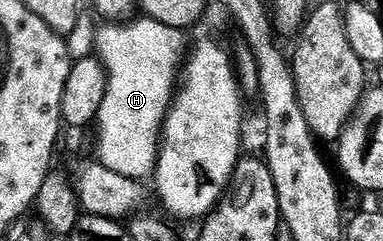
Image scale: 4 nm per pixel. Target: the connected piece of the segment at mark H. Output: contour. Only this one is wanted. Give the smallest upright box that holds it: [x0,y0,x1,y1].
[94,17,185,180]

